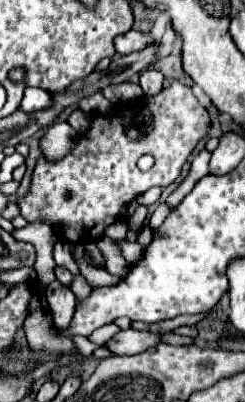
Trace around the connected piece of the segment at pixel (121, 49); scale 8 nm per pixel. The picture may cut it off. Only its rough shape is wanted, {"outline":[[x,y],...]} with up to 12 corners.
{"outline":[[135,29],[115,37],[117,53],[141,51],[157,43]]}

